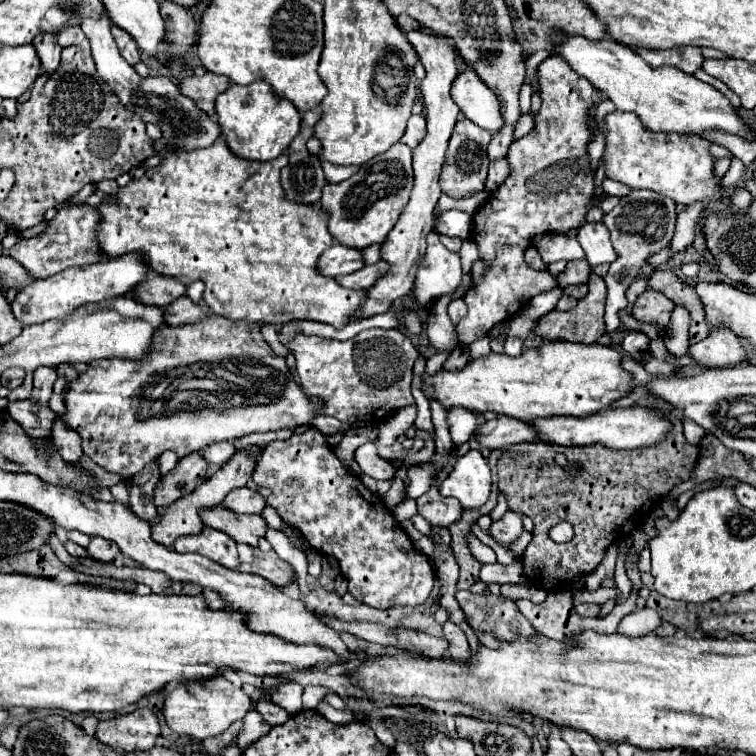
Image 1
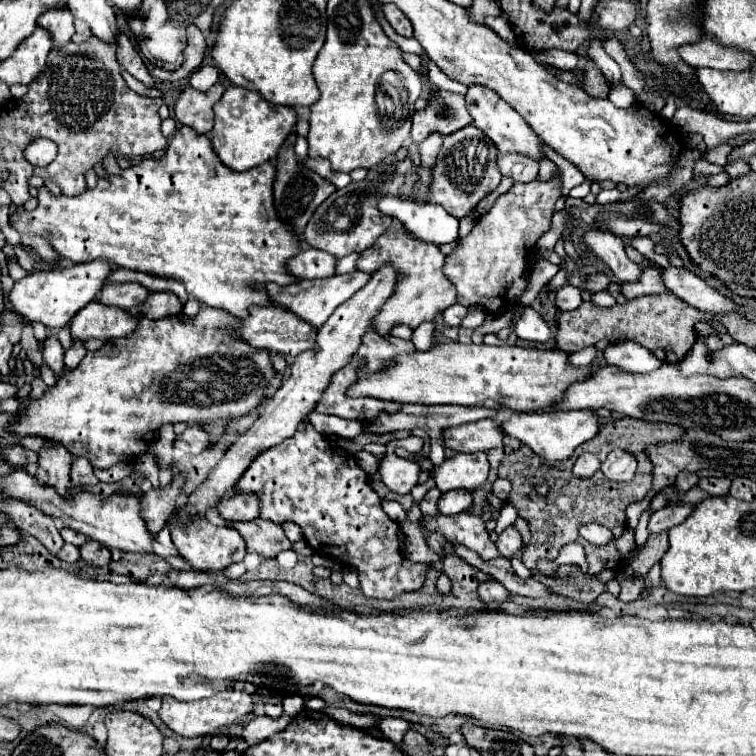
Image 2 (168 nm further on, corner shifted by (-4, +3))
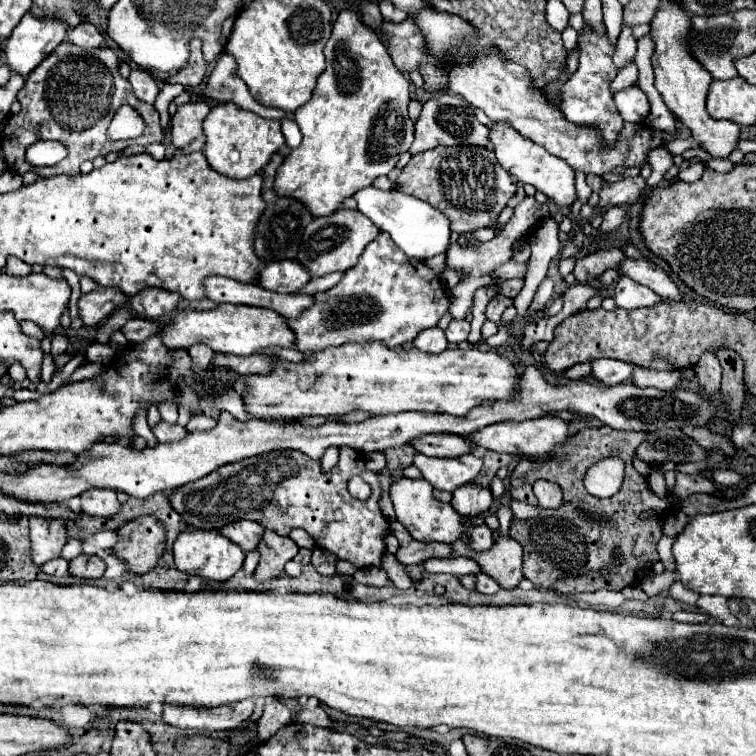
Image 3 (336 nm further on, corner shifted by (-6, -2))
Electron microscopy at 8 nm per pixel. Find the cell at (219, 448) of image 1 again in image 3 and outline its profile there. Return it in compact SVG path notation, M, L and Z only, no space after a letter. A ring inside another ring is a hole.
M160 422L154 428L154 436L158 438L158 442L180 442L186 438L186 430L180 424L166 424Z

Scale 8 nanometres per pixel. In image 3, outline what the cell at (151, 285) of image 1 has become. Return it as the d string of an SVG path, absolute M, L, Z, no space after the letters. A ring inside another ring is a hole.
M98 288L90 294L82 294L78 300L80 318L86 326L100 324L106 316L114 312L114 308L124 306L130 302L130 296L126 296L120 288Z

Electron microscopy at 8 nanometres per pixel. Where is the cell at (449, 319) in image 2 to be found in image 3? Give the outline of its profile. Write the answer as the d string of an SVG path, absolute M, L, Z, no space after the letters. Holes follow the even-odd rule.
M452 318L448 328L446 328L446 338L448 342L462 342L468 338L468 332L470 332L470 322L468 320L456 320Z

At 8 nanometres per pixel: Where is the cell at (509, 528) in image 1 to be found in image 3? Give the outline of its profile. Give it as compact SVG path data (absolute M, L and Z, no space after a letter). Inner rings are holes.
M496 536L494 546L488 552L474 552L474 560L482 572L492 576L502 588L514 588L522 576L522 544L514 538Z

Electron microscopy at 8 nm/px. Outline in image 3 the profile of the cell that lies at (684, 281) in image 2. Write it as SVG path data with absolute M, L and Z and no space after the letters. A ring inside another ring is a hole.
M626 258L620 264L620 270L622 270L622 274L630 276L632 280L636 280L636 282L648 286L650 290L654 290L664 300L676 300L676 302L684 300L684 294L678 288L678 284L660 266L656 266L654 262Z

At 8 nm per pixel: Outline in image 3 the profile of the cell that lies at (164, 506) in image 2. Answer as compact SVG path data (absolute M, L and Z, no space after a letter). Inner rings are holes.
M144 516L126 522L118 530L118 544L114 552L130 564L130 570L144 574L152 570L164 552L166 528L154 518Z

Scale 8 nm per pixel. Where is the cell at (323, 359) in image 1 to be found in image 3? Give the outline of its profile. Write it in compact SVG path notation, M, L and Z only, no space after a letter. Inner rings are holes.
M220 304L214 310L204 312L178 312L162 330L162 340L170 348L190 348L192 344L208 344L214 352L250 356L270 346L296 348L296 334L288 326L288 320L270 308L256 308L244 304Z

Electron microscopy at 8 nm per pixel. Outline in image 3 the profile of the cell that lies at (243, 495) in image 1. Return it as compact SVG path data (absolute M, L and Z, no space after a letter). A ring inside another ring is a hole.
M236 520L232 524L226 524L220 532L226 538L230 538L234 544L238 544L240 548L250 552L250 550L256 548L264 528L258 522L252 522L252 520Z

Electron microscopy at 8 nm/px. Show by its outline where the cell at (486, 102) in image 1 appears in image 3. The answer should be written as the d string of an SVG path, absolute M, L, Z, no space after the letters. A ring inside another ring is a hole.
M492 122L490 128L490 144L494 148L496 160L502 164L502 168L512 174L518 182L524 184L532 184L536 190L544 192L554 204L558 204L560 208L570 206L578 196L576 196L576 188L574 188L574 170L560 158L552 156L550 152L546 152L540 144L534 144L532 140L524 138L516 128L512 128L512 124L508 122Z

